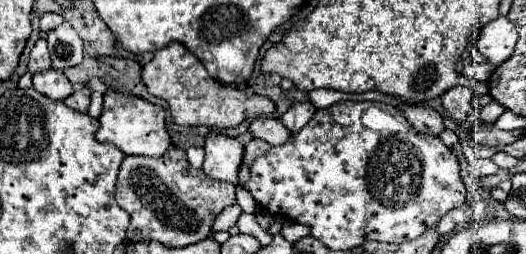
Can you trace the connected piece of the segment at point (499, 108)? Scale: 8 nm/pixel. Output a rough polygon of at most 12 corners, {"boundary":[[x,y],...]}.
{"boundary":[[492,99],[480,107],[480,119],[488,123],[488,117],[500,117],[506,111],[504,105]]}

